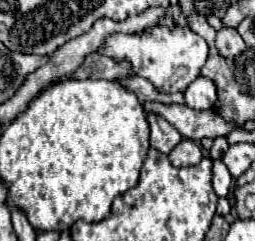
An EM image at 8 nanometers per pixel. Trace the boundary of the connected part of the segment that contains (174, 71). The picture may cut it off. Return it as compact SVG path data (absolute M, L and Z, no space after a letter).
M163 19L159 27L147 29L143 35L111 35L101 49L113 59L127 59L133 65L135 75L151 81L159 91L185 91L189 83L199 77L201 67L207 61L207 43L191 29L173 27L169 19Z

